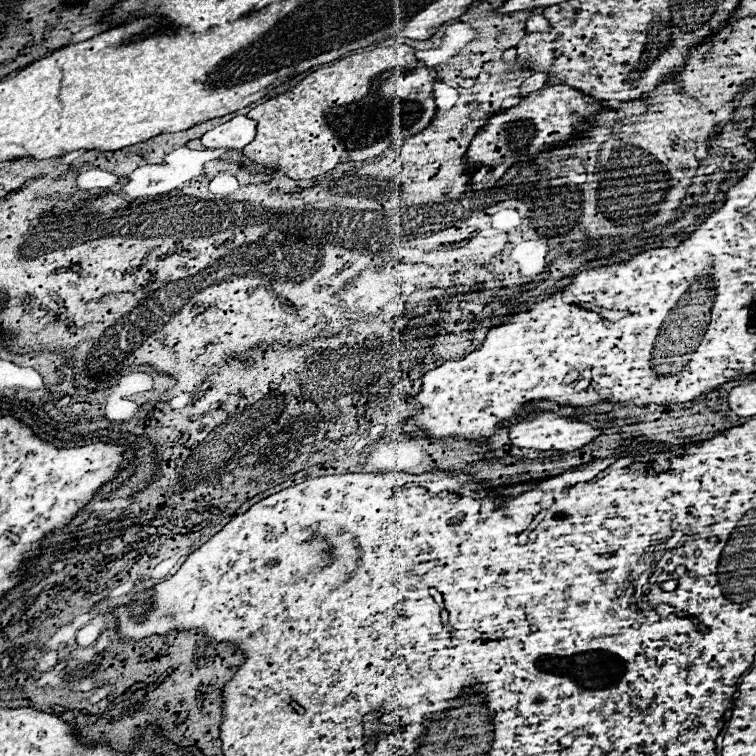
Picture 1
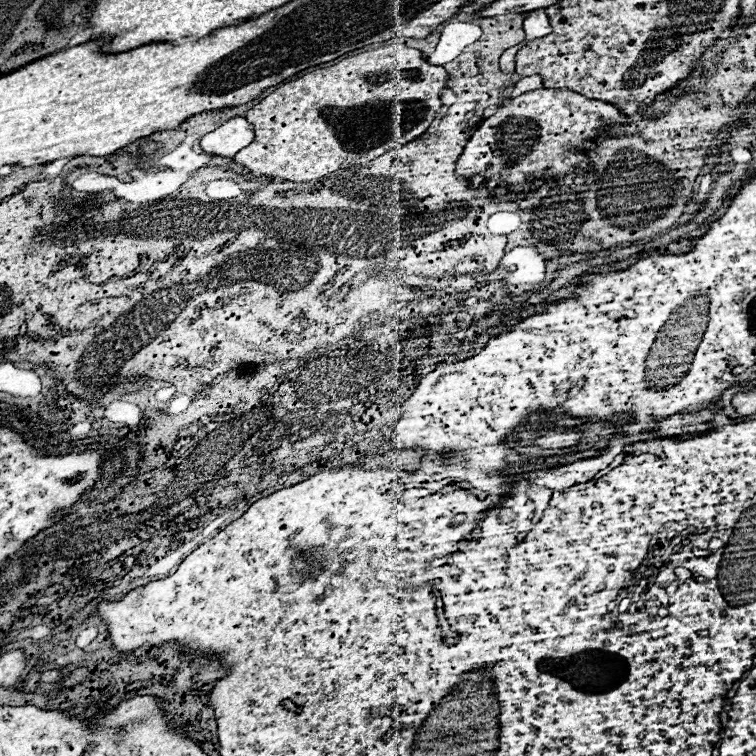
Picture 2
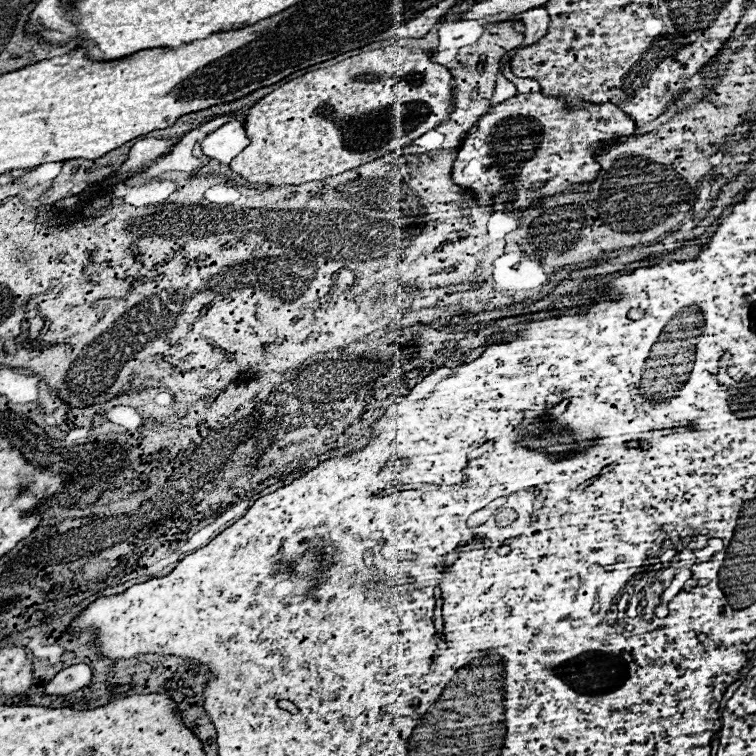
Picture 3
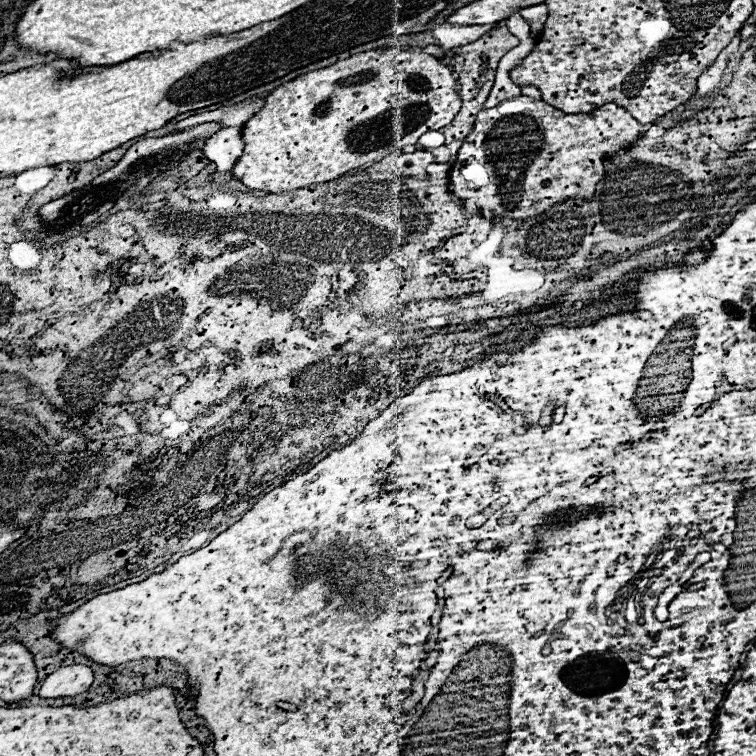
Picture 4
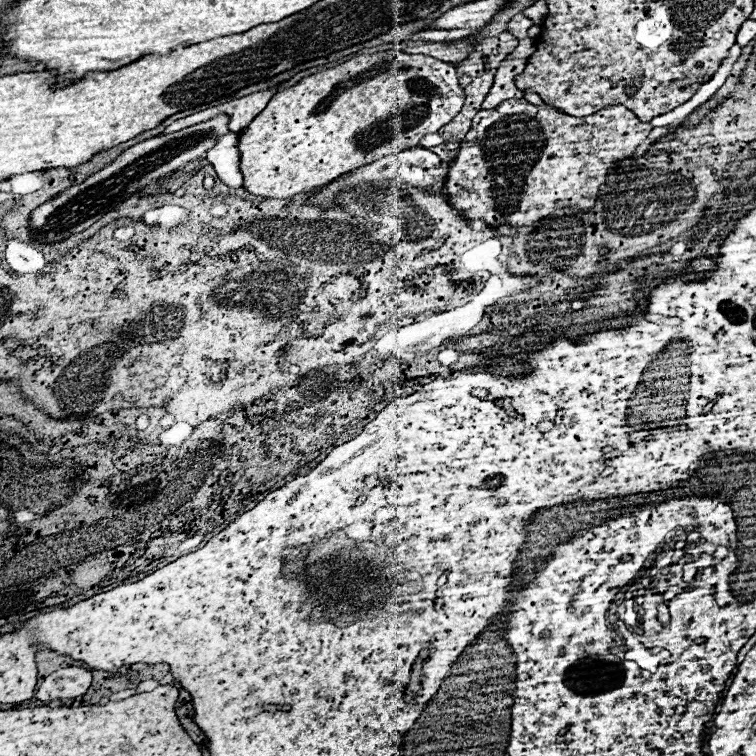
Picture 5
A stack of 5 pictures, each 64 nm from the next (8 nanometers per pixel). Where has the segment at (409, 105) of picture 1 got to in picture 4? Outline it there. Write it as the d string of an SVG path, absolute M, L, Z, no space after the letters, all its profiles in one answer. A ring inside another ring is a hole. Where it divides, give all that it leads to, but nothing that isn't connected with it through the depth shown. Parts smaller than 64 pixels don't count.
M402 48L360 52L278 86L266 98L266 106L244 124L244 152L234 166L234 174L240 176L242 184L250 190L266 194L282 194L306 188L310 184L330 182L354 168L368 166L404 146L416 144L418 138L428 130L440 130L454 120L454 116L460 112L460 106L462 98L456 90L454 70L442 64L438 58L430 54L406 52ZM390 110L392 122L372 124Z

